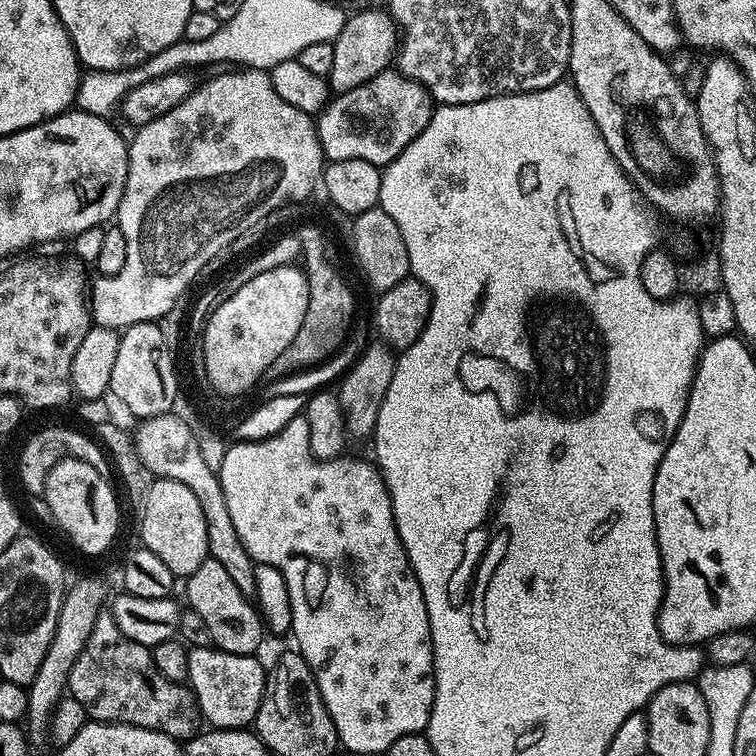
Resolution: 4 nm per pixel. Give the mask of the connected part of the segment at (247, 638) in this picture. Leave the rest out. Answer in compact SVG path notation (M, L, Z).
M204 560L202 566L194 570L194 574L186 577L186 584L187 607L193 608L202 617L202 622L206 622L206 630L210 630L210 638L215 647L221 648L223 652L243 656L259 653L260 643L266 637L264 621L255 603L244 596L242 590L238 590L234 578L230 578L230 573L217 560Z

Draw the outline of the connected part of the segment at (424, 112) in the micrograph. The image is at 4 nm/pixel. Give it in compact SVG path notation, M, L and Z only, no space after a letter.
M399 70L379 72L362 86L341 92L335 99L315 121L320 145L329 161L358 158L377 166L391 165L432 123L432 95Z

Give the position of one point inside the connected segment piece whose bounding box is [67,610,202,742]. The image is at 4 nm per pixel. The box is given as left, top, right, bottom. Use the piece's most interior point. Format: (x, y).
(115, 678)

